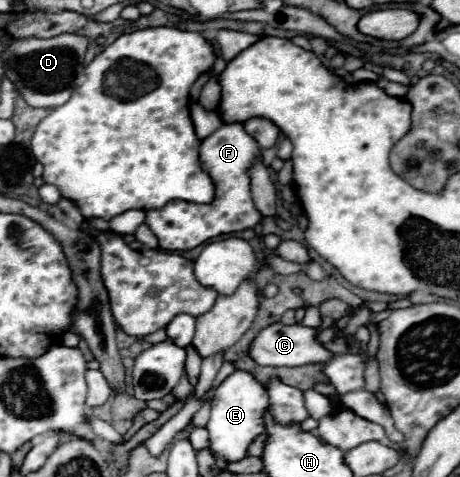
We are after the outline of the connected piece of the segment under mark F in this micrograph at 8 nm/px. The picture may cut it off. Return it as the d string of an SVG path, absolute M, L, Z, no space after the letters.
M242 123L220 125L210 137L206 137L200 145L200 163L202 169L210 175L216 185L212 203L188 203L174 201L162 209L146 213L146 225L160 241L160 249L164 251L190 251L202 245L208 239L218 235L230 235L246 229L254 229L254 201L250 191L250 167L256 163L260 155L258 143L250 135L246 135Z

